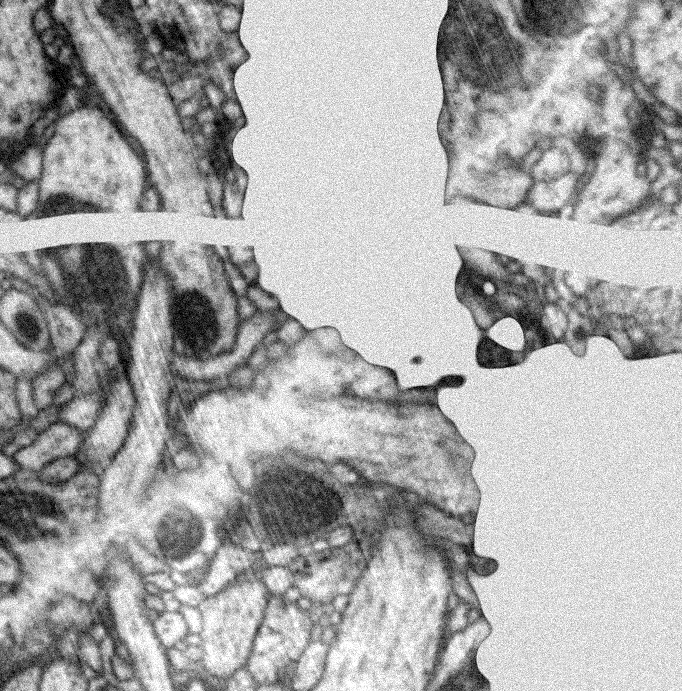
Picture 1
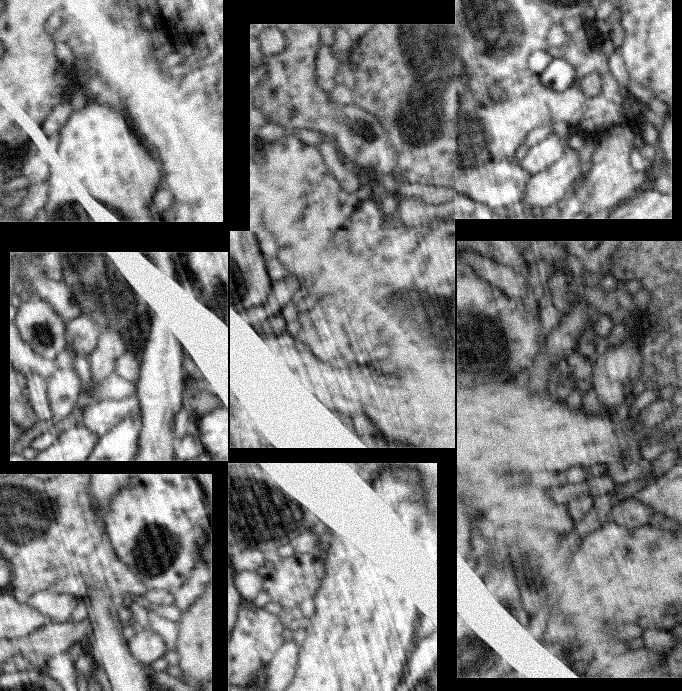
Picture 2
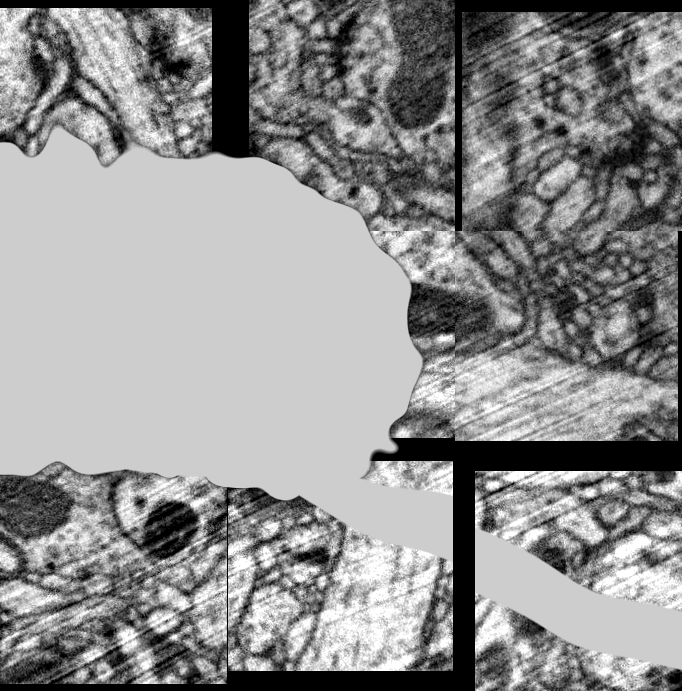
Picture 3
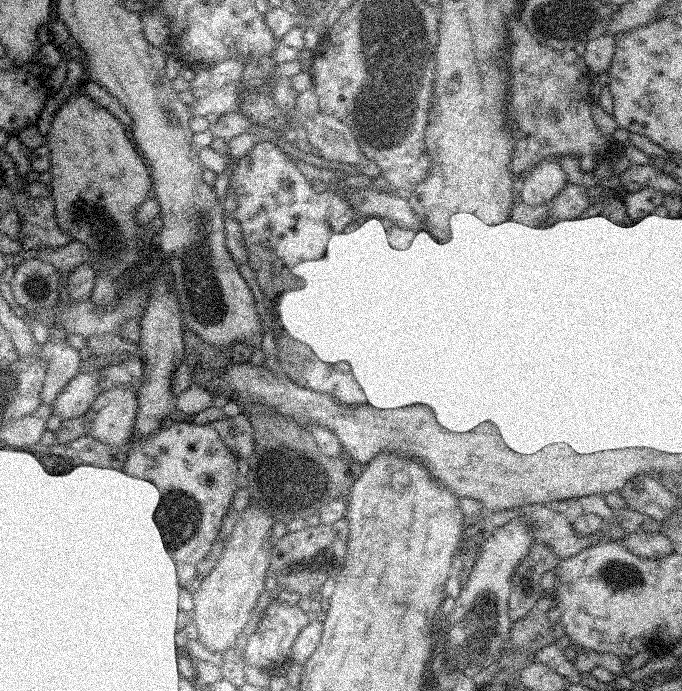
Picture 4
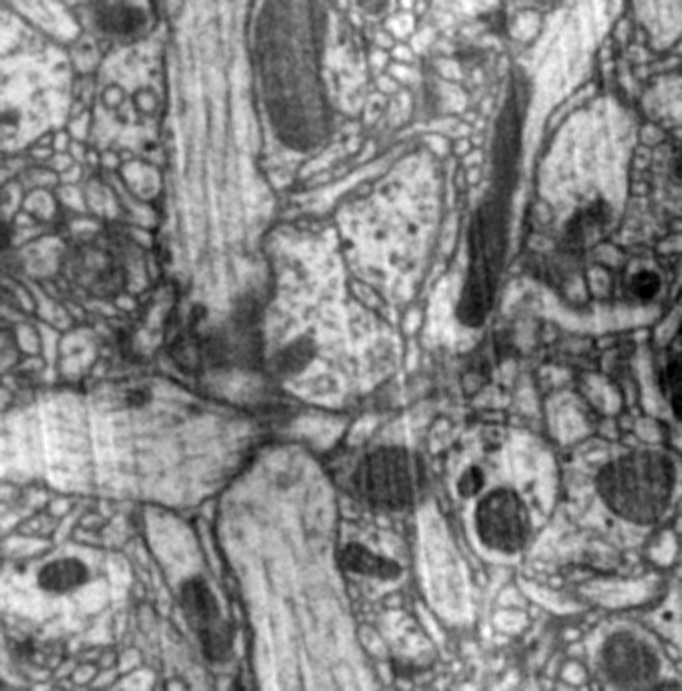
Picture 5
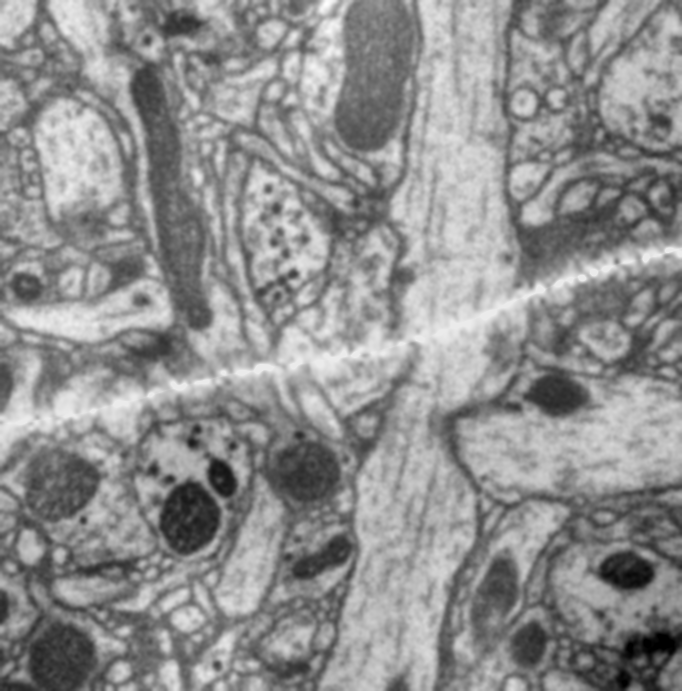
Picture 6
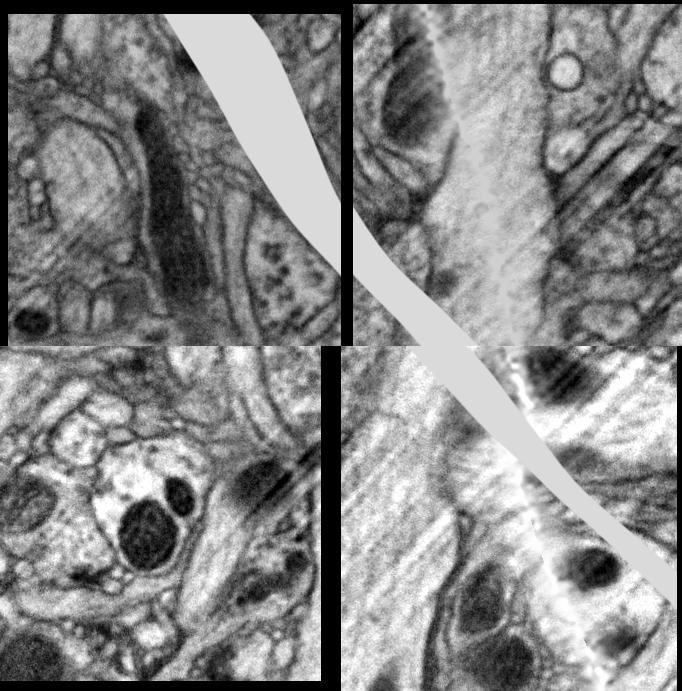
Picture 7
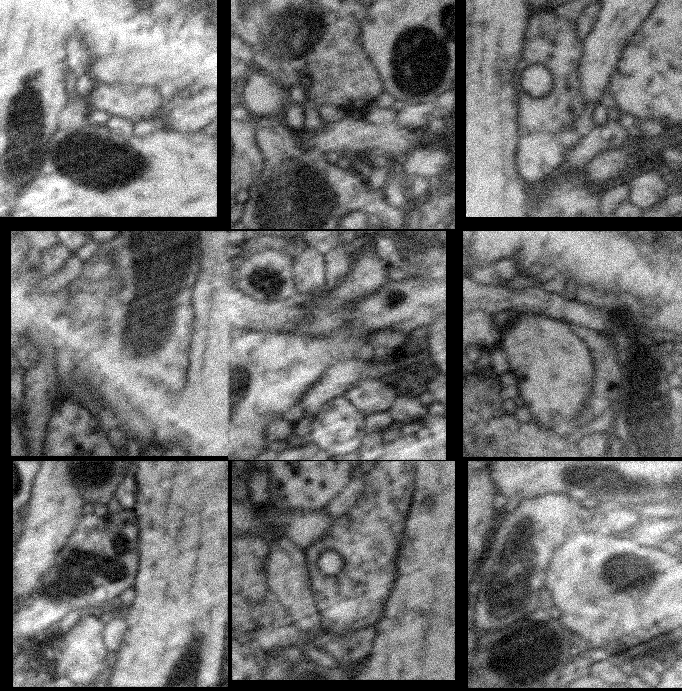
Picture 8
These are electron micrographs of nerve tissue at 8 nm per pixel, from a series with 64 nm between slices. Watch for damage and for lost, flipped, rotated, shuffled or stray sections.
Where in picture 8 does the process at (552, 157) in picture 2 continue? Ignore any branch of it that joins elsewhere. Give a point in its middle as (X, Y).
(539, 157)

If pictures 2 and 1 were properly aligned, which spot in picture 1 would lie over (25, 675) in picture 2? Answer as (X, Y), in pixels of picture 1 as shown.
(48, 652)

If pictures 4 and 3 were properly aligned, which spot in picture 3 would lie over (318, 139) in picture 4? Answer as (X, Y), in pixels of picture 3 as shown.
(343, 127)

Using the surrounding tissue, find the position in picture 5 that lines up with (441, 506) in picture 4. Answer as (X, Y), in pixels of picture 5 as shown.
(240, 506)

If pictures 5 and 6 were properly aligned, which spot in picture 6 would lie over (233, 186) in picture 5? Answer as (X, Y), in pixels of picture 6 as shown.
(437, 189)

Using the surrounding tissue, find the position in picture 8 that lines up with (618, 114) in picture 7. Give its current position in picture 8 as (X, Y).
(588, 125)

